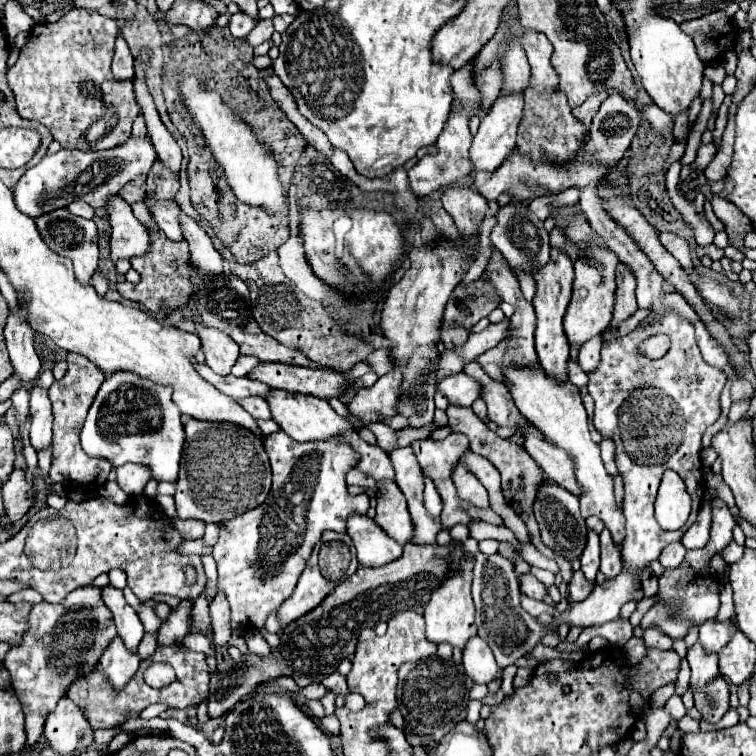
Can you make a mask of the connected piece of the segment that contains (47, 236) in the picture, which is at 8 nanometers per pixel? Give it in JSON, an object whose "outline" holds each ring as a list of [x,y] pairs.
{"outline":[[[55,210],[49,214],[43,214],[39,218],[35,218],[39,234],[43,238],[43,242],[57,254],[71,258],[73,266],[75,266],[75,278],[81,284],[87,284],[91,280],[91,276],[97,270],[97,260],[99,260],[99,246],[97,246],[97,226],[93,220],[85,220],[79,218],[71,212],[65,210]]]}

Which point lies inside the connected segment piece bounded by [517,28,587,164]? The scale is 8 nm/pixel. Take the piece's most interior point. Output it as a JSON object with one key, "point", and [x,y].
{"point":[547,127]}

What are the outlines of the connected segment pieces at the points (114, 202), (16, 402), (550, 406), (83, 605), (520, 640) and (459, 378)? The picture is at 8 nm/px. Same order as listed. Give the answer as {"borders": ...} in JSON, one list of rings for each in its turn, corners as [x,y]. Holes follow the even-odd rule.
{"borders":[[[[119,194],[107,200],[107,216],[113,228],[109,240],[113,262],[117,262],[119,258],[131,260],[135,256],[145,256],[149,250],[149,232],[133,216],[131,206]]],[[[25,388],[15,390],[15,394],[11,396],[11,402],[13,402],[13,408],[17,410],[17,420],[21,424],[29,414],[29,390]]],[[[511,368],[507,372],[507,382],[511,384],[511,396],[519,408],[519,412],[527,418],[533,420],[537,428],[541,428],[543,436],[563,448],[573,460],[575,460],[575,476],[577,482],[587,488],[581,500],[581,515],[589,518],[591,514],[599,516],[605,522],[605,528],[613,534],[615,544],[623,542],[623,512],[615,504],[613,496],[613,478],[607,474],[599,446],[591,440],[591,432],[587,426],[587,412],[581,402],[581,392],[577,386],[573,386],[569,380],[567,384],[555,384],[551,376],[547,376],[543,370],[537,368]]],[[[79,588],[71,592],[67,598],[63,598],[59,604],[49,604],[49,602],[39,602],[33,606],[31,616],[29,616],[29,630],[23,636],[21,646],[13,646],[3,662],[3,668],[11,674],[11,684],[15,686],[15,692],[23,704],[25,712],[25,732],[27,732],[27,746],[35,746],[37,740],[43,734],[43,724],[47,714],[55,708],[55,704],[65,696],[65,690],[69,684],[81,676],[81,672],[89,672],[91,668],[97,666],[103,650],[107,644],[115,638],[115,624],[109,608],[103,604],[101,598],[101,588]]],[[[465,540],[461,542],[463,548],[471,554],[475,554],[475,570],[473,570],[473,600],[475,600],[475,624],[479,630],[479,636],[489,644],[489,648],[495,654],[495,660],[499,668],[505,668],[513,664],[517,658],[525,656],[533,646],[541,642],[543,628],[541,624],[545,622],[543,618],[533,618],[527,614],[521,604],[519,604],[519,594],[513,594],[509,600],[509,574],[515,574],[513,562],[503,558],[501,554],[485,556],[479,552],[475,540]],[[487,610],[487,612],[485,612]]],[[[465,372],[441,380],[437,388],[445,392],[449,402],[459,406],[471,406],[479,398],[479,384],[475,384],[475,380],[471,380]]]]}

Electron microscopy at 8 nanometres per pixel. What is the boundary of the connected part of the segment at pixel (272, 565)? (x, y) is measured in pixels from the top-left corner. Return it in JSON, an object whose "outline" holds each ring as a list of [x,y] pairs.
{"outline":[[[283,430],[269,434],[265,438],[265,450],[273,468],[273,486],[263,504],[253,510],[247,510],[233,520],[219,524],[219,542],[213,546],[213,558],[219,570],[219,590],[225,592],[231,606],[231,628],[261,628],[267,620],[267,614],[275,610],[283,600],[287,600],[305,568],[311,548],[319,542],[321,532],[335,530],[345,532],[345,520],[351,512],[365,514],[369,510],[369,496],[359,494],[351,496],[347,492],[345,476],[359,462],[359,454],[347,444],[343,436],[331,438],[327,442],[297,442],[291,440]]]}

